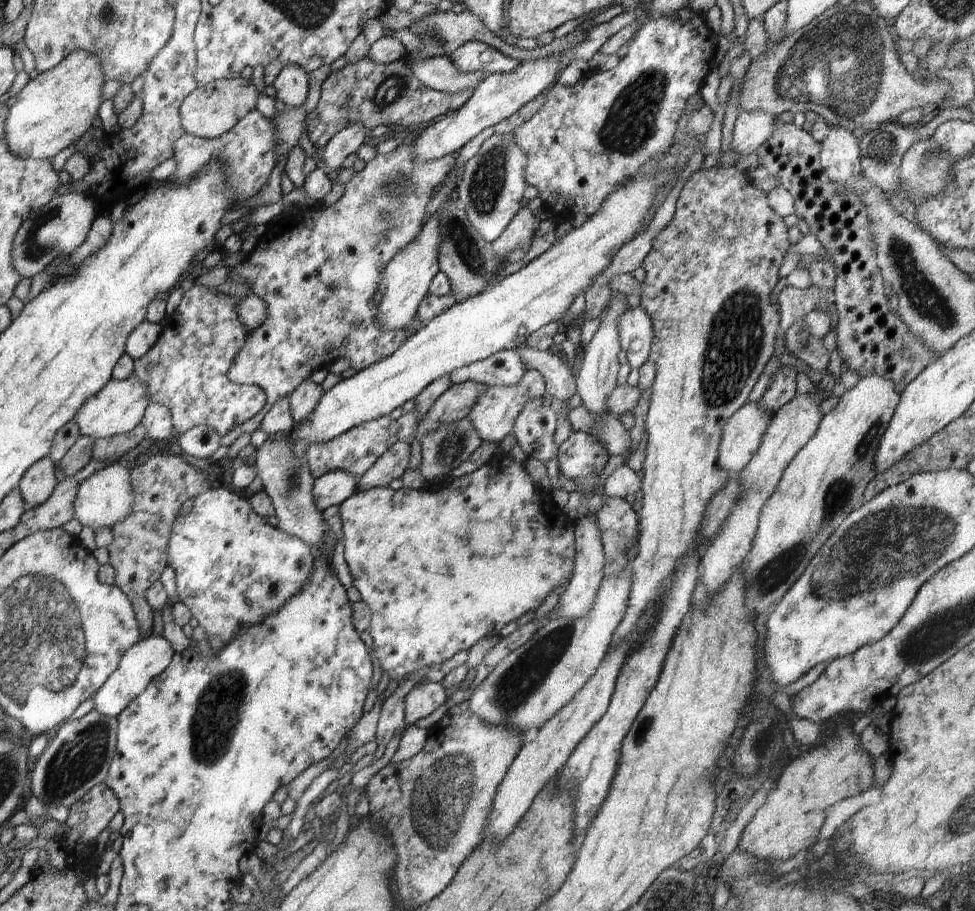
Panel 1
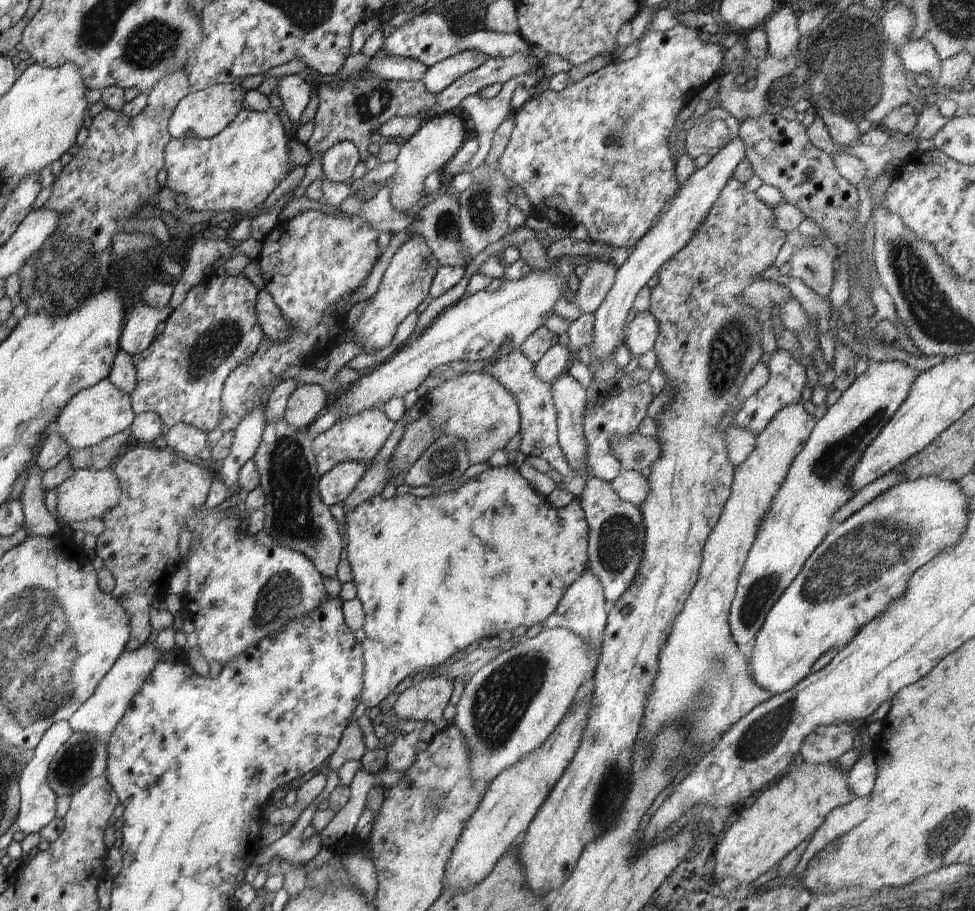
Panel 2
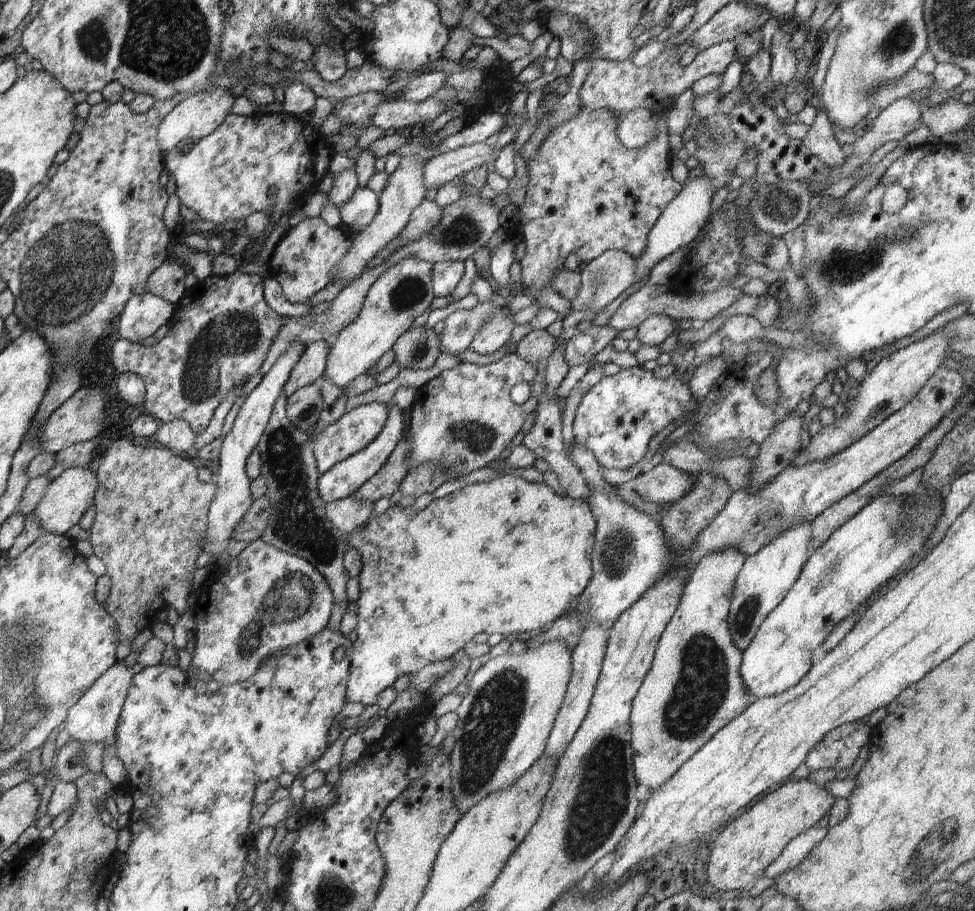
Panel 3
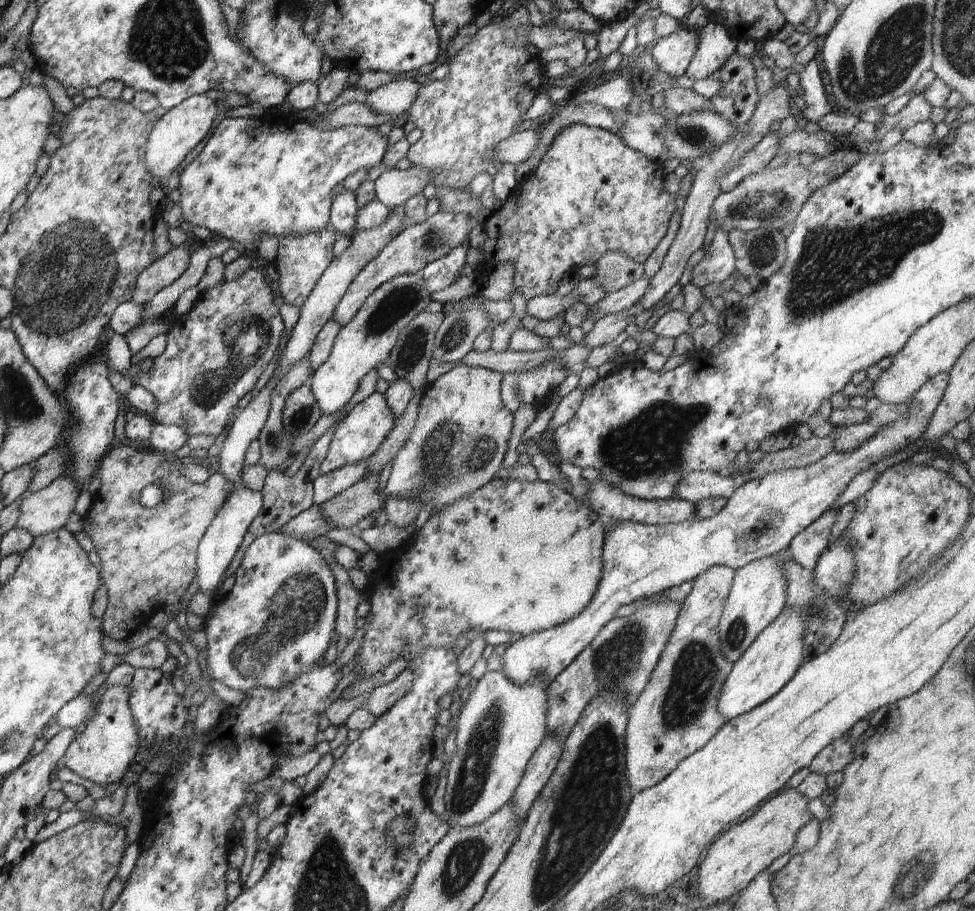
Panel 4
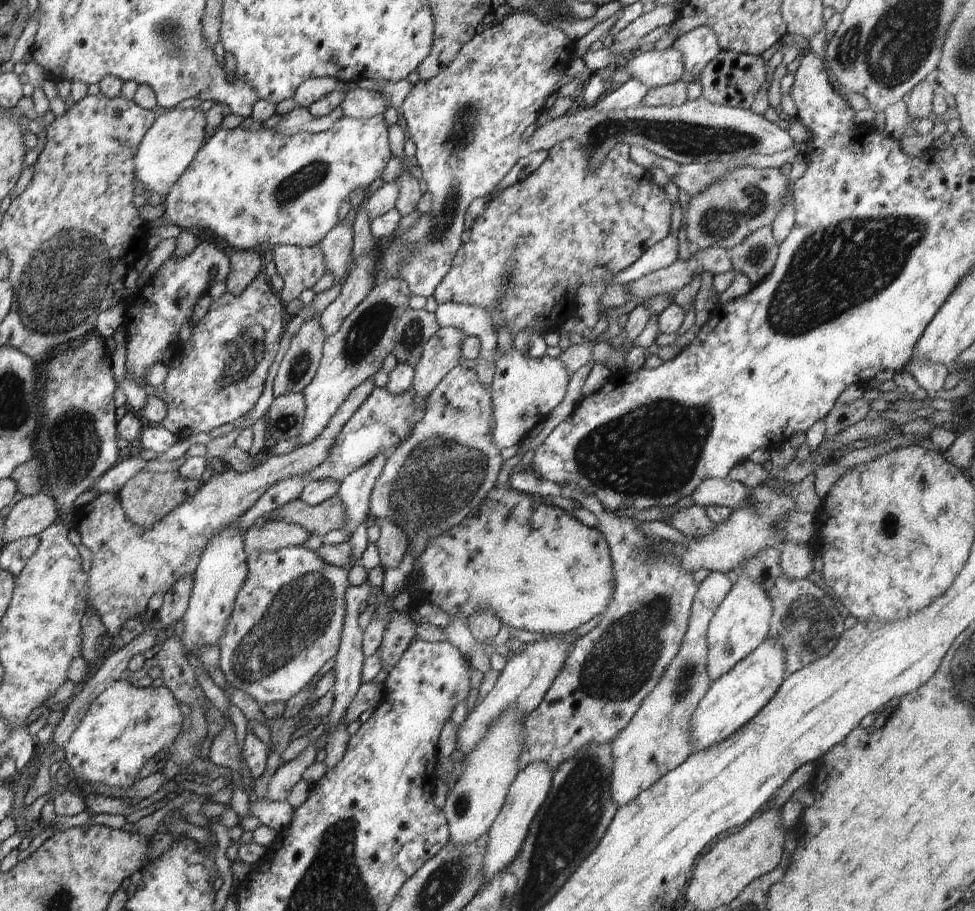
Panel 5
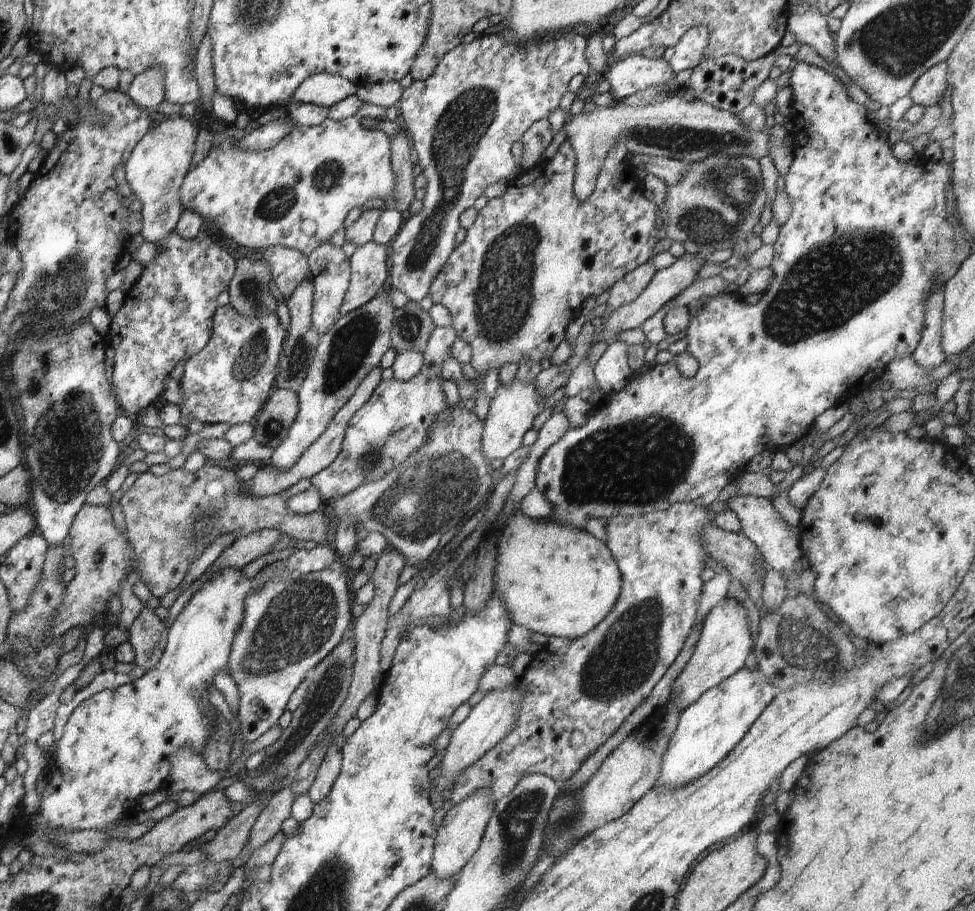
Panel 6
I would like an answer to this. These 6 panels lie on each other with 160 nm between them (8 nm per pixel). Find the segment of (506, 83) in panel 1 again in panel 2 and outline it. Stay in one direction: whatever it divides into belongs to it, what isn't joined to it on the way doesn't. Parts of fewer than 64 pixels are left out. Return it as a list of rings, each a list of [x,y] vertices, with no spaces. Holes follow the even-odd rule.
[[[446,113],[428,118],[408,140],[401,142],[395,160],[398,168],[394,174],[394,183],[388,185],[392,206],[399,211],[412,208],[423,197],[420,193],[424,192],[424,179],[444,167],[468,138],[466,121],[452,113]]]

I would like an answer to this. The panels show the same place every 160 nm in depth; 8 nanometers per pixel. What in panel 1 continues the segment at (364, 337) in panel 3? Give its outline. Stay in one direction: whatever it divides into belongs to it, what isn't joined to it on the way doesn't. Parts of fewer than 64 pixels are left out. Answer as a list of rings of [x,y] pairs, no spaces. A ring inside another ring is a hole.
[[[444,204],[439,206],[425,222],[418,236],[390,260],[383,272],[382,283],[386,286],[386,293],[379,303],[377,323],[384,330],[408,328],[419,310],[420,303],[429,294],[431,280],[440,271],[438,262],[441,243],[440,221],[444,209]]]

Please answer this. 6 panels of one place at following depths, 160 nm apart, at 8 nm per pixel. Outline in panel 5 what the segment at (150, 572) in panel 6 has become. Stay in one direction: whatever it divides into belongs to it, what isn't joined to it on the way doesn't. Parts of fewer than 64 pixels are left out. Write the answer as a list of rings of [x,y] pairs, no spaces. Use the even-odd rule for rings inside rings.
[[[208,470],[202,474],[200,480],[188,480],[182,478],[178,472],[140,472],[119,491],[122,510],[124,510],[128,520],[132,524],[136,524],[138,528],[146,530],[154,524],[158,524],[164,516],[168,516],[174,508],[180,507],[190,496],[194,496],[198,492],[198,488],[211,478],[211,471]],[[338,494],[315,506],[294,500],[263,516],[264,521],[285,521],[300,525],[310,536],[324,536],[333,530],[341,530],[345,526],[346,518]]]

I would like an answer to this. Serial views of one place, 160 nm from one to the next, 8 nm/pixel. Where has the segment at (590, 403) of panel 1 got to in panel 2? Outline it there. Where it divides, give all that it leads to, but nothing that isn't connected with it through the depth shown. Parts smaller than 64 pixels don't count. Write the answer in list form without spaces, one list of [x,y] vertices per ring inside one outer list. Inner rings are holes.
[[[738,135],[721,150],[714,151],[710,162],[702,169],[698,169],[681,186],[678,190],[678,197],[672,202],[662,220],[640,239],[637,248],[617,270],[612,288],[608,290],[602,304],[595,312],[593,339],[589,344],[591,364],[588,368],[592,374],[598,370],[598,366],[602,364],[602,361],[615,352],[614,348],[621,344],[622,328],[624,328],[624,322],[628,318],[628,312],[632,310],[638,291],[646,286],[646,283],[654,274],[657,274],[662,263],[670,260],[674,253],[682,250],[682,247],[690,242],[691,236],[702,224],[704,217],[713,202],[718,198],[720,191],[726,186],[728,180],[732,178],[736,166],[746,157],[744,141]]]

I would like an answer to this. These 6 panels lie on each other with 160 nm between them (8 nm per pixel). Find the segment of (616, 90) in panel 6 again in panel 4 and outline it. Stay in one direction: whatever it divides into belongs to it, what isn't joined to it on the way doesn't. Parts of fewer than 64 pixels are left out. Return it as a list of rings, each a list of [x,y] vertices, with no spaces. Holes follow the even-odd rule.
[[[680,29],[665,37],[660,37],[648,49],[660,71],[678,78],[685,74],[696,54],[699,36],[694,29]]]

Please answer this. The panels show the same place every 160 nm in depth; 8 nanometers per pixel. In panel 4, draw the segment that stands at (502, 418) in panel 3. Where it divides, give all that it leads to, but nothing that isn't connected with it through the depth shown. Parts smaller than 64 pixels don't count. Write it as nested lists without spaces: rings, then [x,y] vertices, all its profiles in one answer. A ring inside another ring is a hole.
[[[457,365],[449,372],[442,374],[435,381],[427,384],[423,390],[423,395],[419,400],[418,416],[415,420],[414,428],[408,437],[408,440],[402,445],[402,448],[396,453],[393,458],[393,469],[390,474],[390,478],[383,490],[385,496],[396,495],[407,499],[418,499],[423,508],[429,502],[432,502],[435,506],[433,512],[440,512],[442,507],[449,507],[454,501],[461,499],[463,496],[469,495],[471,492],[482,488],[485,484],[488,484],[495,478],[495,474],[502,469],[502,462],[504,460],[504,454],[508,449],[509,438],[514,426],[513,412],[506,408],[506,405],[501,399],[501,382],[503,381],[503,374],[498,371],[493,371],[484,367],[469,367],[468,365]]]

